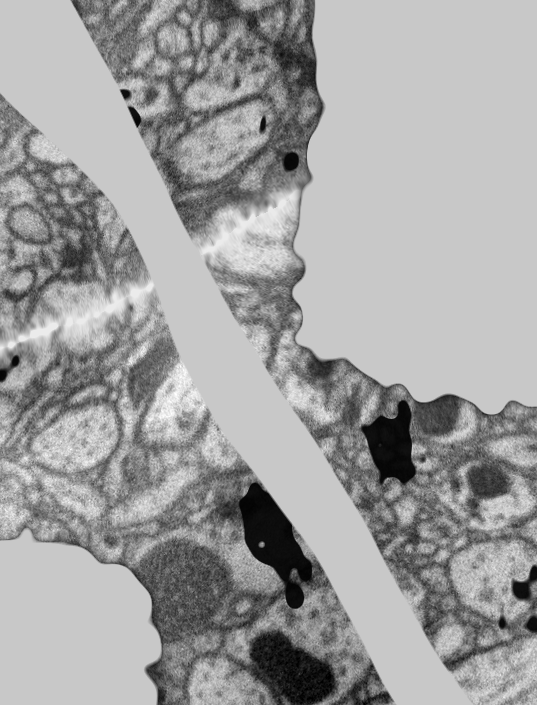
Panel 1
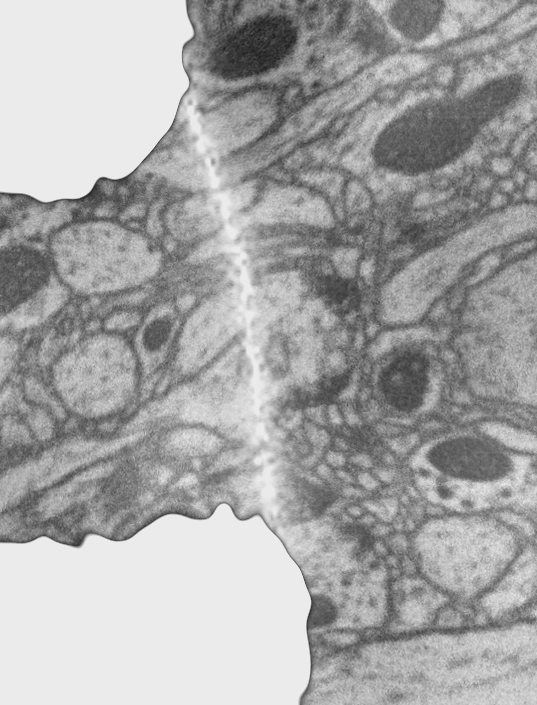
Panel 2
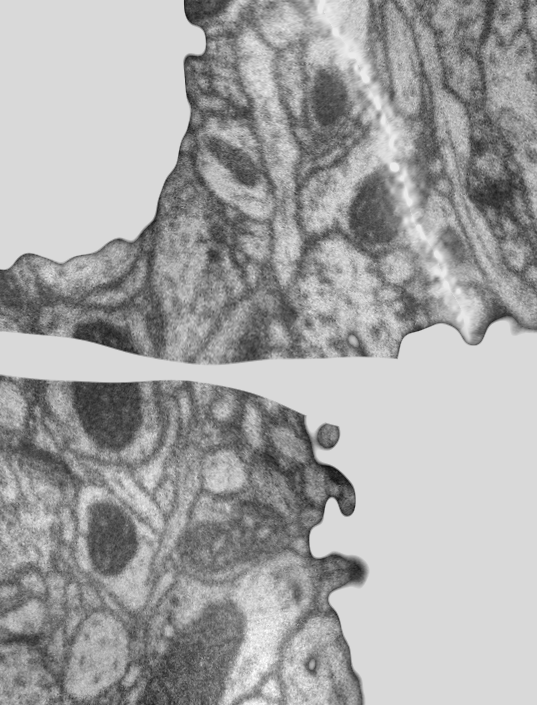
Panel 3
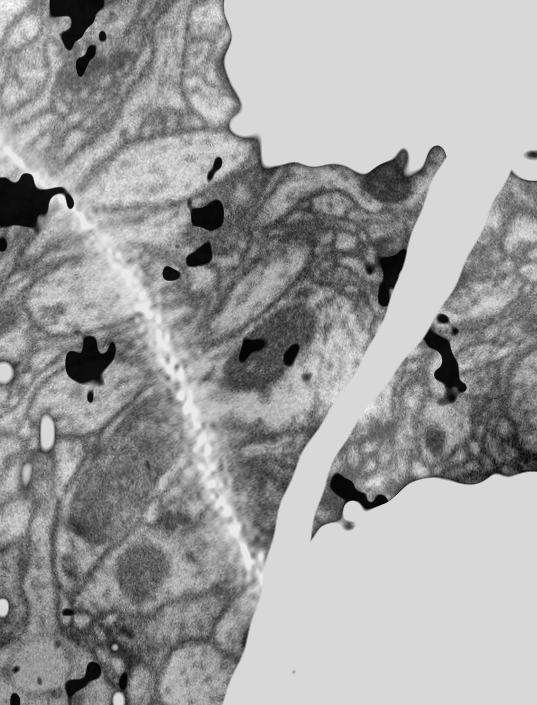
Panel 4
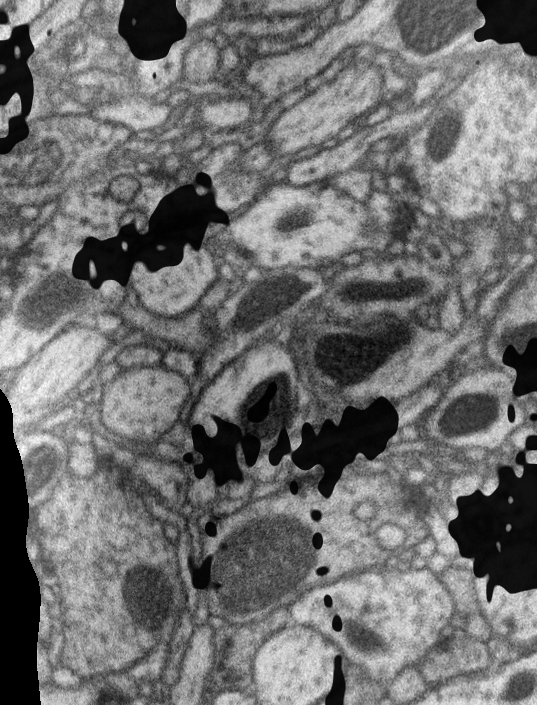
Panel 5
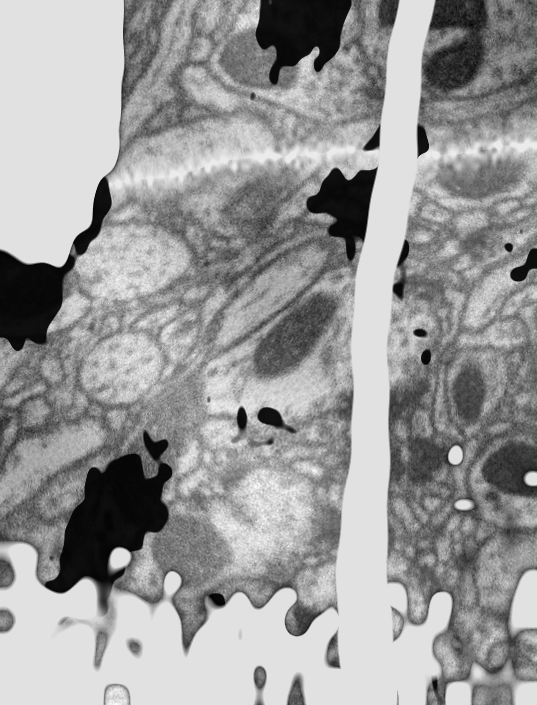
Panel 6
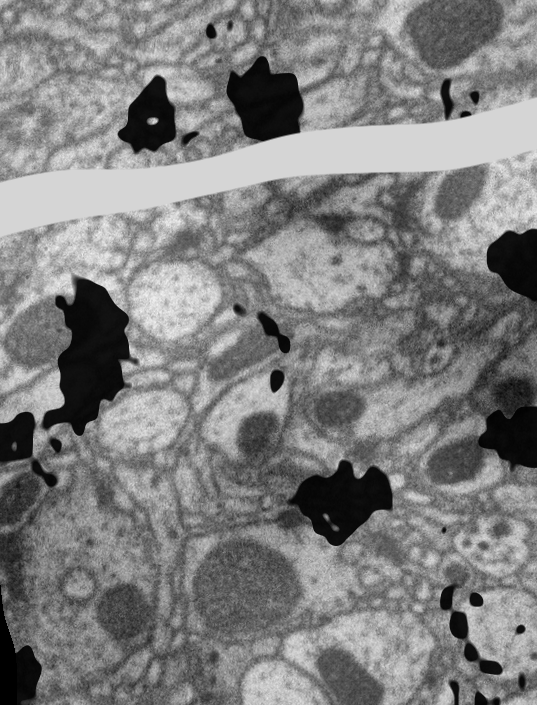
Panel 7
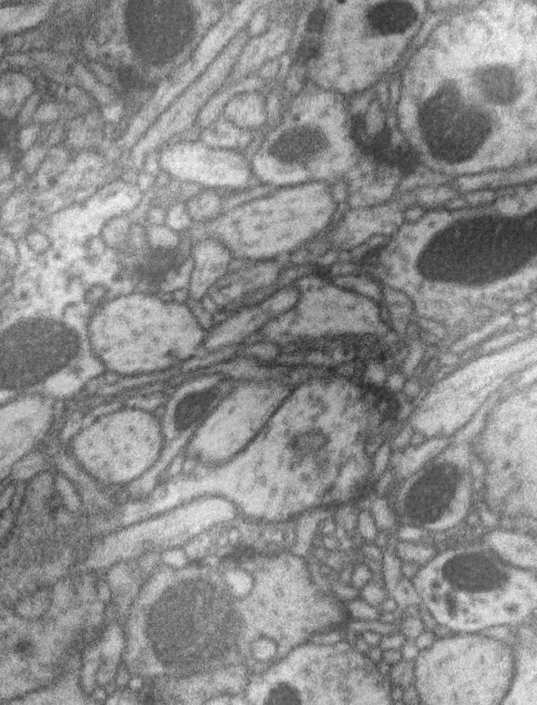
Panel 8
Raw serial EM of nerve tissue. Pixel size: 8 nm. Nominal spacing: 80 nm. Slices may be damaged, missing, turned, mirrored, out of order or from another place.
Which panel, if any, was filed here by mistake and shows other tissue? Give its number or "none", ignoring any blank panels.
3

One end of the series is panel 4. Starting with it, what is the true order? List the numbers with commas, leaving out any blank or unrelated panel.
4, 6, 2, 8, 1, 7, 5

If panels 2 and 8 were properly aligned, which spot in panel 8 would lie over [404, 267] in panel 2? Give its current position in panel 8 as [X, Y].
[452, 376]

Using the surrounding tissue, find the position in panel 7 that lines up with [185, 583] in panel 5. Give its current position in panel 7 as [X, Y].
[168, 596]

